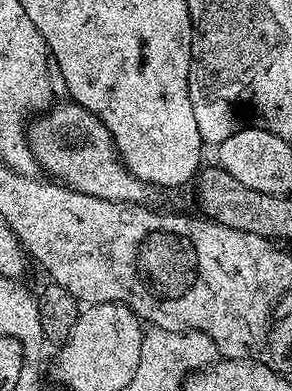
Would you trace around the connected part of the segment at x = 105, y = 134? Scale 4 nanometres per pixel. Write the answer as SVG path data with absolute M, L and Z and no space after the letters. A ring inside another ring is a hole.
M72 102L64 103L59 105L58 108L56 106L50 107L44 114L38 115L41 117L34 124L32 121L28 125L29 145L35 154L38 165L44 171L46 168L50 172L46 172L50 177L64 182L77 192L104 200L115 200L118 204L144 205L148 201L145 199L151 192L150 185L145 184L139 178L135 178L135 174L131 174L125 167L125 163L121 161L116 148L113 147L113 136L107 130L107 126L103 126L101 119L95 114L91 114L91 110Z

